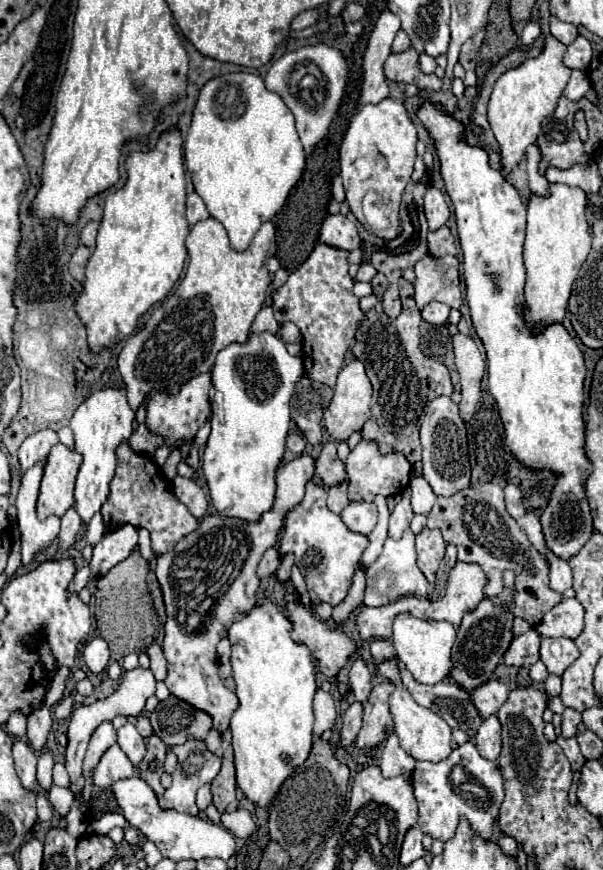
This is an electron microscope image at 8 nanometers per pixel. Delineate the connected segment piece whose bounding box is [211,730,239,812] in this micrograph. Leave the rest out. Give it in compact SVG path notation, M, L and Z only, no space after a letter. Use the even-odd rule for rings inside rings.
M223 732L223 766L217 778L211 782L213 804L219 812L233 812L239 806L237 800L237 784L235 784L235 766L233 766L233 748L231 748L231 732Z

